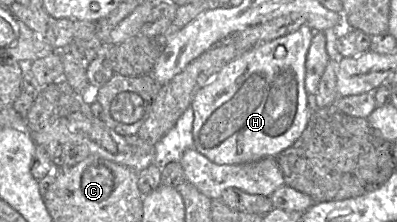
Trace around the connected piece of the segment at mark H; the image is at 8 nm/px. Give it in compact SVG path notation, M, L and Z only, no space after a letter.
M304 24L293 33L256 45L225 65L200 88L191 103L194 112L193 147L216 164L242 164L276 158L293 145L310 118L305 65L313 36L314 31Z

